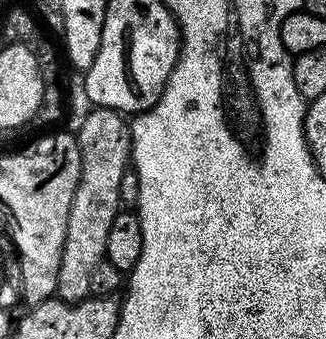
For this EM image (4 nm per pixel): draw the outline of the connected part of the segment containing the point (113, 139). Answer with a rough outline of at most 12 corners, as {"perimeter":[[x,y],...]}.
{"perimeter":[[93,107],[75,131],[81,176],[56,298],[90,298],[122,210],[129,123]]}

